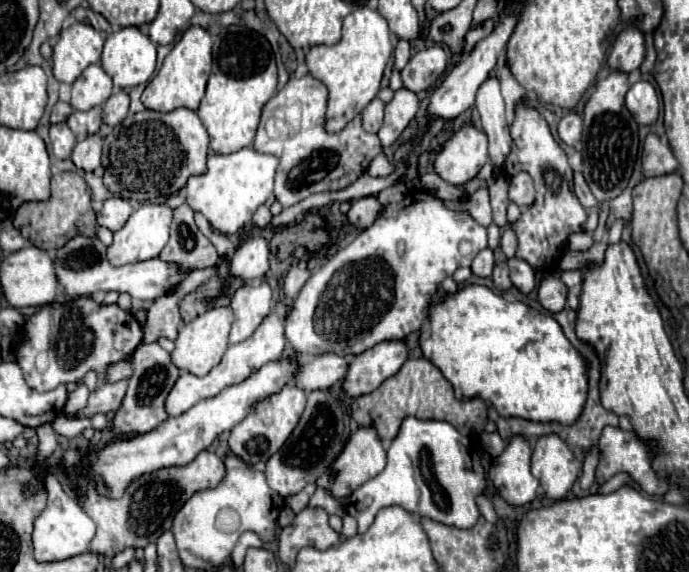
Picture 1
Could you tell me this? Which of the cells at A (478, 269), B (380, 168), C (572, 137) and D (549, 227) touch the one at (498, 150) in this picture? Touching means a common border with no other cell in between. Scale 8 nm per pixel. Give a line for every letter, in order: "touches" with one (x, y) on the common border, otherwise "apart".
A: apart
B: apart
C: apart
D: touches (510, 145)

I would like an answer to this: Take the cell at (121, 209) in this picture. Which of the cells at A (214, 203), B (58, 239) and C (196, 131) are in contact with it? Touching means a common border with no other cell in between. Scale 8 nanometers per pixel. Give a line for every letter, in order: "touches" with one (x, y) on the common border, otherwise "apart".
A: apart
B: touches (95, 218)
C: touches (122, 197)

